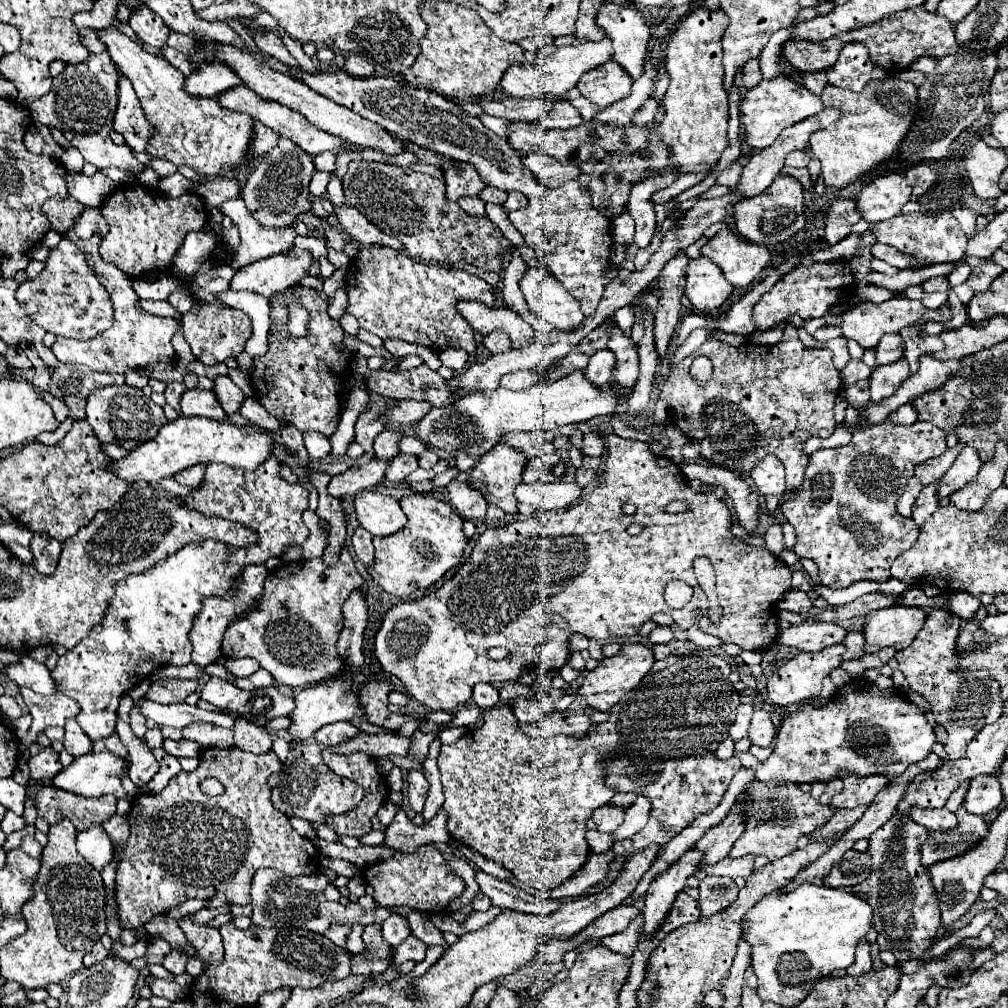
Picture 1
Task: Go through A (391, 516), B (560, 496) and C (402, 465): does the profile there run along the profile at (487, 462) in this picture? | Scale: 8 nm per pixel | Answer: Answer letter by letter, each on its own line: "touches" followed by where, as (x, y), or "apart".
A: apart
B: touches (514, 491)
C: apart

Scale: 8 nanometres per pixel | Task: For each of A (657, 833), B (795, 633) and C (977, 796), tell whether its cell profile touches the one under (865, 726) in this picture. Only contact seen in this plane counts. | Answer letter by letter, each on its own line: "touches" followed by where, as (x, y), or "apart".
A: touches (739, 760)
B: apart
C: apart

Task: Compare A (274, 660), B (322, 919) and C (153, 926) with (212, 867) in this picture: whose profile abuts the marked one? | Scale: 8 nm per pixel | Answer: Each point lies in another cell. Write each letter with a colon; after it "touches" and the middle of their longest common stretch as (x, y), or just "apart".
A: apart
B: touches (280, 871)
C: touches (150, 919)

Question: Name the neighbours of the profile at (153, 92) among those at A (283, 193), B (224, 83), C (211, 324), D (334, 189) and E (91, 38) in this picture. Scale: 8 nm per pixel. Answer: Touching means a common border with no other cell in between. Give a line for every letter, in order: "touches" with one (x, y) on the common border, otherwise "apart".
A: touches (253, 139)
B: touches (192, 94)
C: apart
D: apart
E: touches (101, 40)

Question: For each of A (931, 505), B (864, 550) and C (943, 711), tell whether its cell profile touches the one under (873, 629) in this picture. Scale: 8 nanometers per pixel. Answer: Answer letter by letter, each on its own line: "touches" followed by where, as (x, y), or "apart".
A: apart
B: apart
C: touches (915, 635)

